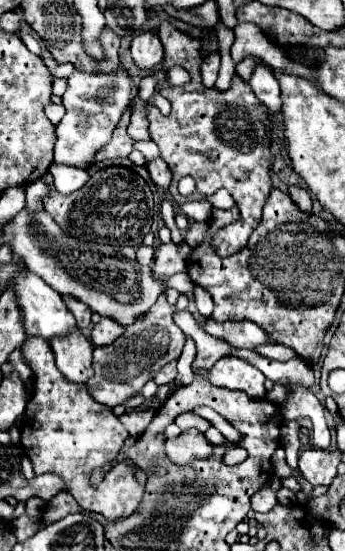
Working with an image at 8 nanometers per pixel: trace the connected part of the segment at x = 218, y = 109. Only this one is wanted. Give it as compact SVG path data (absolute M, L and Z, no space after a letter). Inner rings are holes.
M161 21L159 37L165 45L163 69L147 73L141 79L139 97L143 101L151 101L153 93L157 91L157 81L163 81L165 71L175 65L185 67L191 73L191 81L183 87L159 85L159 93L171 103L171 113L161 115L157 107L149 105L149 135L159 145L161 157L173 171L169 193L173 195L177 205L183 205L185 201L201 201L221 187L233 195L237 207L241 209L241 219L233 225L223 227L213 239L215 251L221 253L221 257L229 257L247 243L249 235L261 221L261 209L273 189L271 167L275 161L275 153L271 153L269 139L269 127L273 125L271 113L269 109L265 109L265 105L261 105L253 89L235 75L233 85L225 93L221 93L217 87L205 89L205 85L201 85L201 59L205 59L205 51L199 37L179 31L169 21ZM211 151L217 151L215 161L209 157ZM185 175L191 175L197 181L197 189L189 199L181 197L177 191L177 183Z

